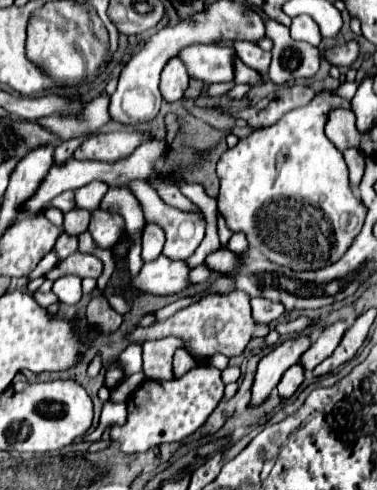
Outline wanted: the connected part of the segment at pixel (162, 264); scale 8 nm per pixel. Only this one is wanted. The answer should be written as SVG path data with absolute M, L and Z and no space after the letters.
M161 255L155 261L145 263L143 269L131 277L129 285L153 295L173 295L189 287L187 277L189 267L185 265L185 261L171 261Z

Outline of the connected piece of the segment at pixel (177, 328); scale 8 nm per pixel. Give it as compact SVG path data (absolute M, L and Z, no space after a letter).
M231 291L227 295L205 295L197 303L191 303L185 309L179 309L169 319L155 323L151 327L139 327L137 331L127 337L131 342L141 343L149 339L163 339L163 337L179 337L187 343L191 353L199 353L203 357L211 357L215 353L223 353L227 357L235 357L243 353L247 343L253 337L265 337L269 333L269 325L261 325L251 317L249 295L241 291Z

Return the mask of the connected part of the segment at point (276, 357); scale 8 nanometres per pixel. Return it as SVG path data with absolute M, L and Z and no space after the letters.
M299 335L293 339L285 339L279 345L275 345L261 361L257 367L257 375L255 375L255 383L253 383L253 395L251 395L251 405L259 405L263 403L269 393L277 387L279 379L283 377L283 373L299 363L301 355L311 347L311 339L307 335Z

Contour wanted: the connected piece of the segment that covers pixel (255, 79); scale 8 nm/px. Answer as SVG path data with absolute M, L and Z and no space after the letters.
M233 59L233 71L235 71L235 83L249 83L249 85L259 85L261 83L261 75L253 69L249 69L245 63L241 63L241 59Z

